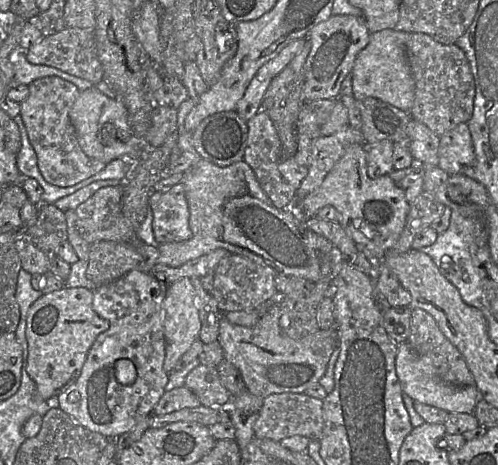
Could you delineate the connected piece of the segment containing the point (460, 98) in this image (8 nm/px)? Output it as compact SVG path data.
M416 32L409 33L406 55L415 80L411 118L426 125L438 137L460 123L467 123L473 114L476 89L463 50L455 44L441 44L427 34Z

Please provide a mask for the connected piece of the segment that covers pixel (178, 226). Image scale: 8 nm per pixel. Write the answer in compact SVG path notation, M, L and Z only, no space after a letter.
M181 183L163 191L152 191L148 208L153 220L152 230L158 244L182 242L192 238L189 207Z

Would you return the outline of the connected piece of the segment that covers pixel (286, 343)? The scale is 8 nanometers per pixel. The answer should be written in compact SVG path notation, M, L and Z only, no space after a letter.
M275 304L252 327L234 325L224 314L219 323L218 341L224 359L240 371L247 390L260 398L282 392L304 393L325 374L330 356L338 347L334 328L319 329L314 334L293 340L282 333L279 319L280 306Z

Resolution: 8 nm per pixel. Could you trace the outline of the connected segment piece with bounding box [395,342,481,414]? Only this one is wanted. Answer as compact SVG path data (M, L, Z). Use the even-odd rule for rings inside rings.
M408 342L398 345L395 368L403 393L410 396L413 401L445 410L448 413L472 414L481 399L481 394L475 385L454 386L442 381L436 374L431 361L419 355Z

